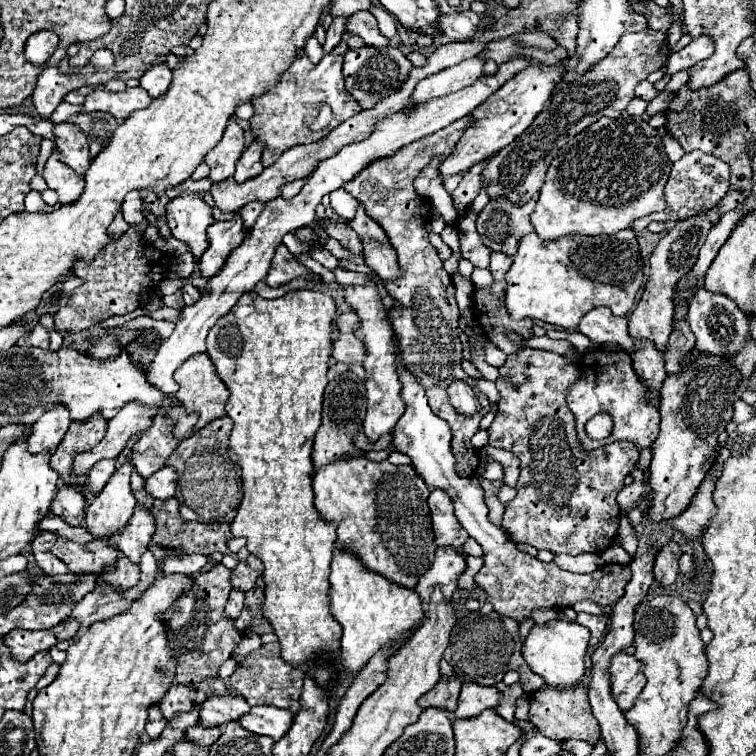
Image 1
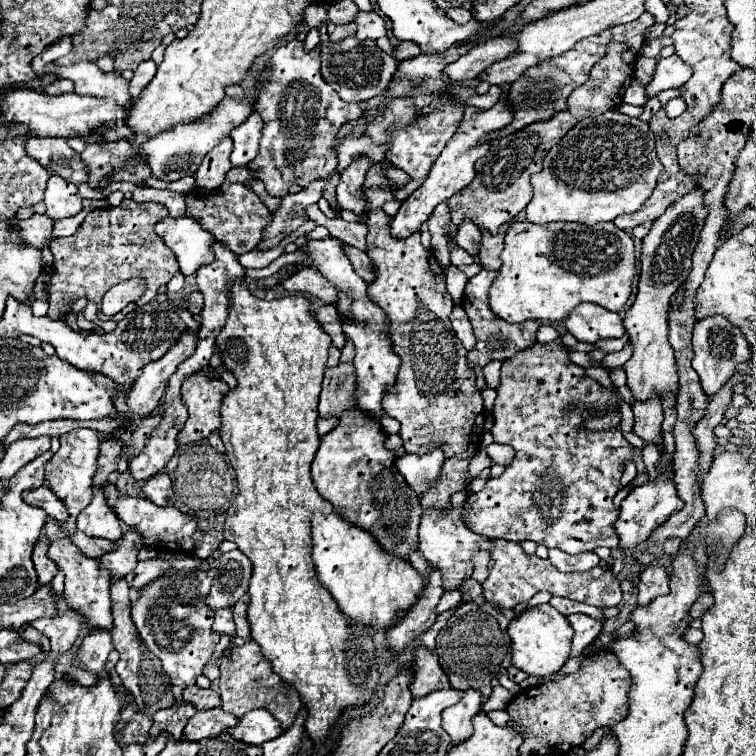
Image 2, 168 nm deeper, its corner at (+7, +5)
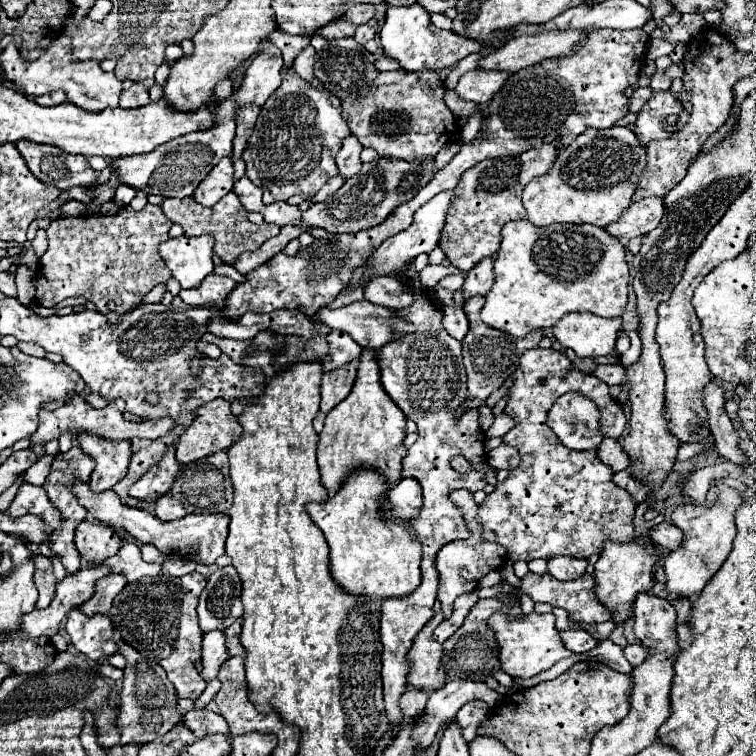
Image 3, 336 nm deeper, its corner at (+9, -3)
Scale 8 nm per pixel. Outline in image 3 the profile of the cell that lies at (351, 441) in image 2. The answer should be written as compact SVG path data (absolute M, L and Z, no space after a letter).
M364 349L358 363L356 383L350 395L326 415L318 441L320 481L326 487L328 497L334 497L334 491L338 491L340 485L358 469L372 469L380 473L388 485L402 481L402 457L408 451L404 447L404 427L406 417L400 413L398 405L386 397L380 385L374 353Z

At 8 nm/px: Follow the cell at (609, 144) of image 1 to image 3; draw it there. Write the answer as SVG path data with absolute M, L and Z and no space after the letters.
M610 127L610 129L588 129L580 137L574 139L572 145L562 149L556 157L552 169L532 179L522 193L522 203L526 207L526 217L530 223L538 227L546 227L552 223L590 223L596 227L606 227L618 221L620 213L628 209L634 197L634 189L646 169L646 149L638 141L638 135L628 127Z

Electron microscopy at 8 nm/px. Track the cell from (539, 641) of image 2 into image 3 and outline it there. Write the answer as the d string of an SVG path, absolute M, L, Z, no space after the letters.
M496 613L494 617L490 617L488 627L494 631L498 647L500 647L502 671L506 671L512 677L530 679L542 671L550 669L560 659L572 657L574 653L570 653L570 649L566 649L562 645L562 639L560 639L560 633L558 633L554 621L556 621L556 617L552 613L546 613L546 615L530 613L530 615L522 615L522 617L510 617L506 613Z

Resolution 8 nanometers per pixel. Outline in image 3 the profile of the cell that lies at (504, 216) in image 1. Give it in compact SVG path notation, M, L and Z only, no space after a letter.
M494 257L482 259L474 269L468 271L468 277L464 281L464 297L474 297L474 295L486 295L492 287L494 281Z

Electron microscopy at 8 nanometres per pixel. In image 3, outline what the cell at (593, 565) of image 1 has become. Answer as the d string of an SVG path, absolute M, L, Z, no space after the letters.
M552 557L548 559L548 573L554 575L558 581L570 581L578 579L586 573L588 559L576 559L576 557Z

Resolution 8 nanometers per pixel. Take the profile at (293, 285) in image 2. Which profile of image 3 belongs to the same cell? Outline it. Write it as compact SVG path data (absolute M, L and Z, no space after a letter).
M356 301L356 303L350 303L350 305L340 307L340 309L322 307L322 309L318 309L318 313L312 315L310 319L316 321L316 323L324 323L328 329L336 329L336 331L348 333L360 347L364 347L364 349L374 349L374 351L378 351L378 349L380 349L382 345L386 345L388 341L398 339L398 337L402 337L404 333L414 331L414 327L412 327L410 323L398 319L394 313L390 313L390 309L372 305L372 303L368 303L368 301Z

